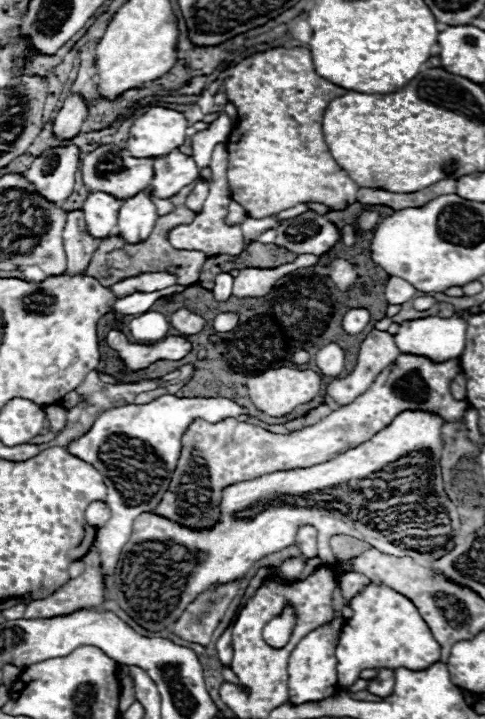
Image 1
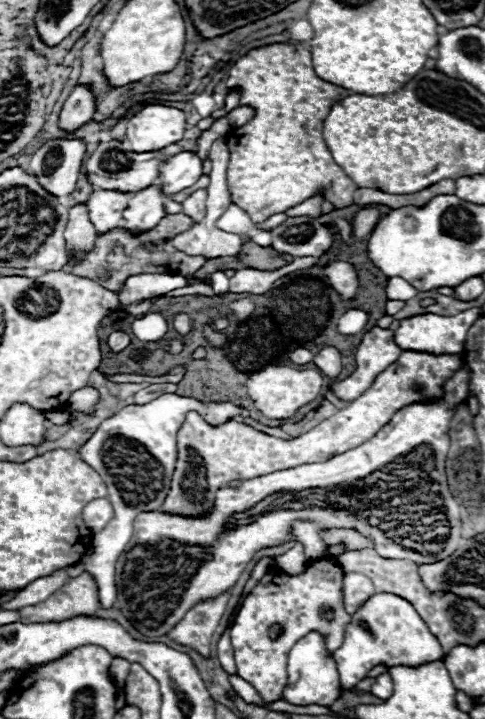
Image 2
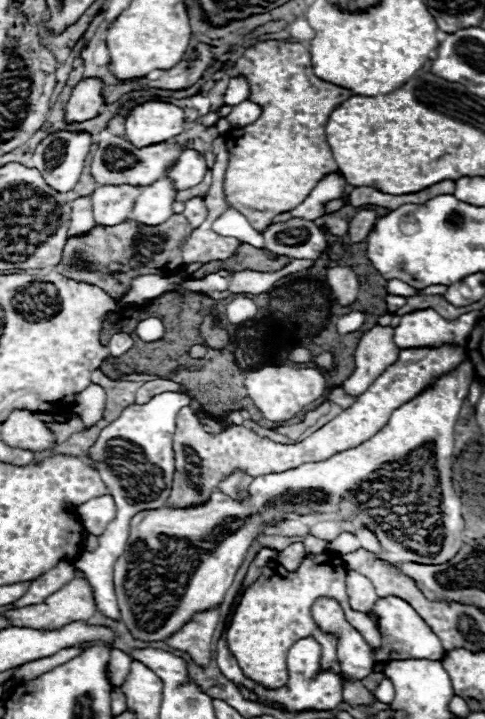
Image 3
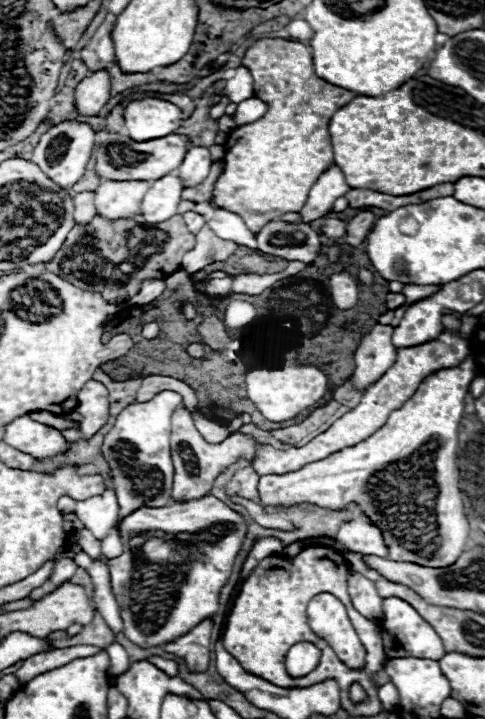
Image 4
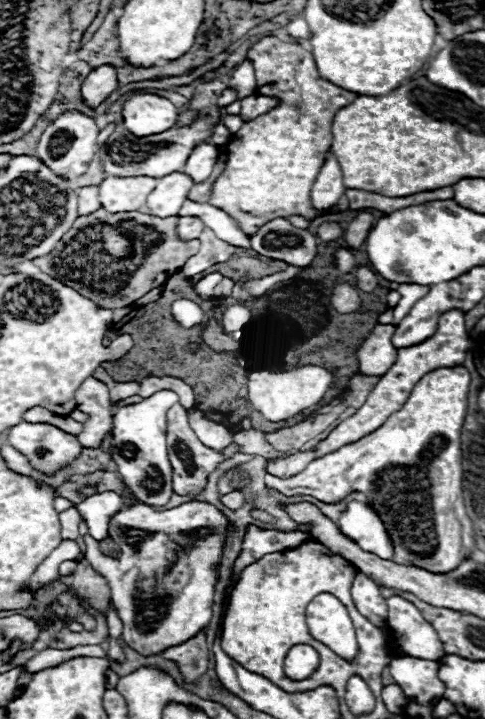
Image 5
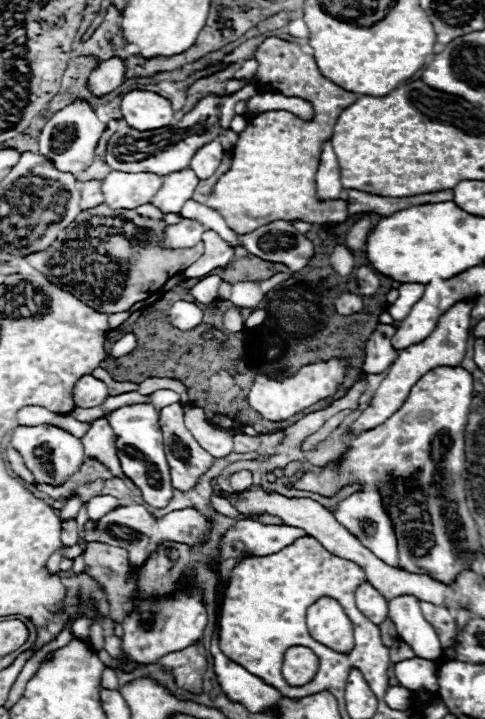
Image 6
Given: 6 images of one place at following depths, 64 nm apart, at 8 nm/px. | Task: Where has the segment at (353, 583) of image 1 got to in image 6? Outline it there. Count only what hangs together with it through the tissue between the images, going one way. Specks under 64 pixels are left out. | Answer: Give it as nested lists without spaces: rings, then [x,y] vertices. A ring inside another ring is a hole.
[[[368,581],[358,587],[356,602],[358,602],[358,609],[364,612],[372,622],[380,624],[386,618],[386,612],[388,612],[386,602]]]

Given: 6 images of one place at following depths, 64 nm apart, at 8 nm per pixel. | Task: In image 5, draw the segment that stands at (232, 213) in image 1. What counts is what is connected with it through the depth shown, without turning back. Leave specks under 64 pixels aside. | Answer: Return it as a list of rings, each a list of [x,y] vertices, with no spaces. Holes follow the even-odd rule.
[[[186,200],[178,216],[198,216],[224,242],[230,242],[232,246],[240,246],[240,248],[250,248],[248,234],[238,230],[240,226],[226,212],[222,212],[220,208],[214,208],[212,204],[200,204],[200,202]]]

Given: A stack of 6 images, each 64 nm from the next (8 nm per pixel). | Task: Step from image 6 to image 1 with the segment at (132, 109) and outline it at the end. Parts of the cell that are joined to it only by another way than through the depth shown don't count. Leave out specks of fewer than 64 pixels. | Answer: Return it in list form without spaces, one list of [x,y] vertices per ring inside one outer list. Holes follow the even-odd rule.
[[[150,106],[134,120],[128,132],[128,150],[136,158],[166,156],[170,150],[184,144],[188,122],[182,112]]]

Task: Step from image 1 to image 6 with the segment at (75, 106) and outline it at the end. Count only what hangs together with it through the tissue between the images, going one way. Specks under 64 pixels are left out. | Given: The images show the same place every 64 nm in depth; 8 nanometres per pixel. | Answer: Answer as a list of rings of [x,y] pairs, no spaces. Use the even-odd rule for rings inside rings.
[[[112,56],[106,62],[100,62],[98,68],[90,74],[88,80],[88,88],[96,94],[108,94],[112,90],[116,90],[122,82],[124,82],[124,74],[126,74],[126,64],[122,58]]]

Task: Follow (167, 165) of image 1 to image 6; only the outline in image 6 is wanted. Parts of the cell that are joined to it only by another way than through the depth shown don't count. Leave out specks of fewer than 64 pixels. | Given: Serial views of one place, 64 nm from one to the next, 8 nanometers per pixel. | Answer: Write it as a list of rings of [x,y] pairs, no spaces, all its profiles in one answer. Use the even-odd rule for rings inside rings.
[[[214,140],[214,142],[208,142],[206,146],[202,146],[194,154],[194,158],[190,162],[190,168],[196,172],[196,176],[200,180],[206,180],[216,172],[222,158],[224,158],[224,148],[222,148],[222,144],[218,140]]]

